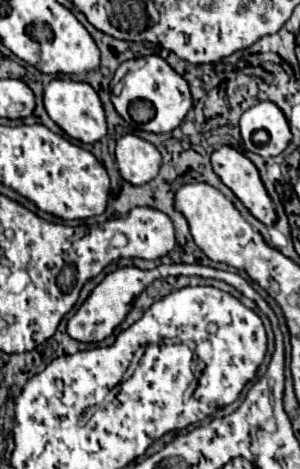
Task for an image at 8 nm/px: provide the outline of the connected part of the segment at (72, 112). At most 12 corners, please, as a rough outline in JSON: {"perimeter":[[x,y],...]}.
{"perimeter":[[71,79],[45,87],[49,117],[73,139],[107,135],[95,89]]}

